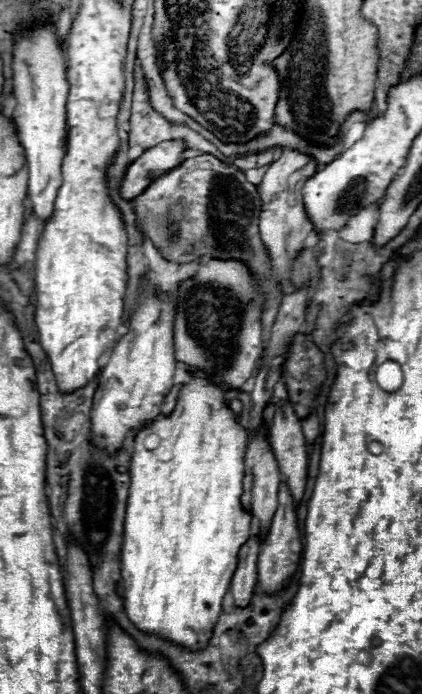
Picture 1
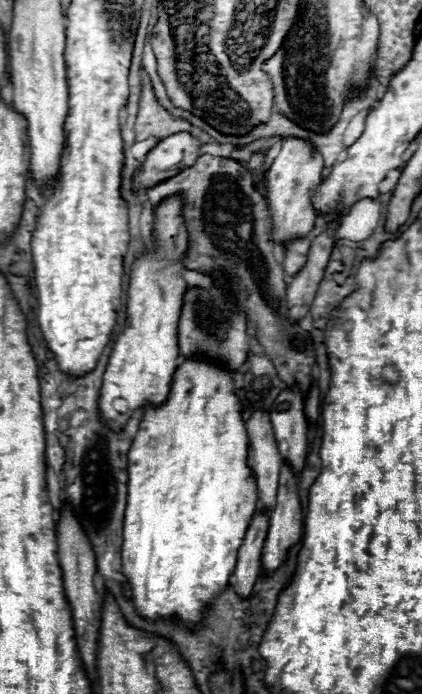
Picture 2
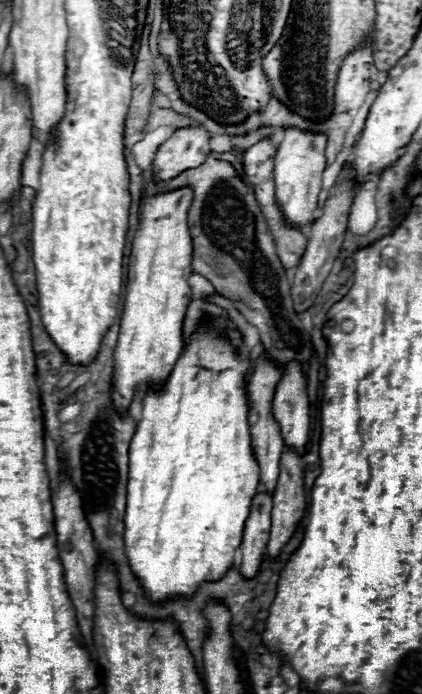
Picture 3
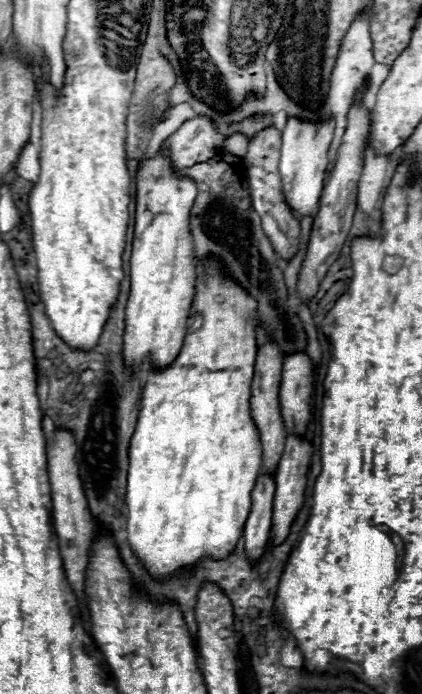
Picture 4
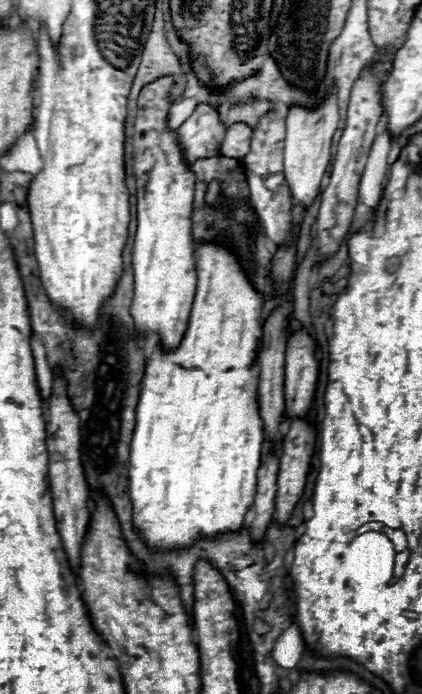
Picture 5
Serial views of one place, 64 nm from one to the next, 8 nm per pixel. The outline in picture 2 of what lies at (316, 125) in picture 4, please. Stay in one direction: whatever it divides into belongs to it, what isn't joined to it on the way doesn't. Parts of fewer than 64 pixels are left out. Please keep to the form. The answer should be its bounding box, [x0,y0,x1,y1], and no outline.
[268,138,324,244]

